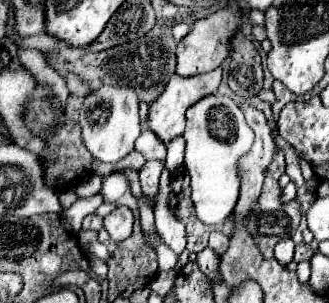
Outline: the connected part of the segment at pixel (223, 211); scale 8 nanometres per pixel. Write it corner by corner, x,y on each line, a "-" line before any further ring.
211,94
187,110
183,138
187,140
183,166
191,176
191,198
197,218
203,224
225,222
239,200
243,178
237,162
253,146
253,130
247,126
241,108
229,96

